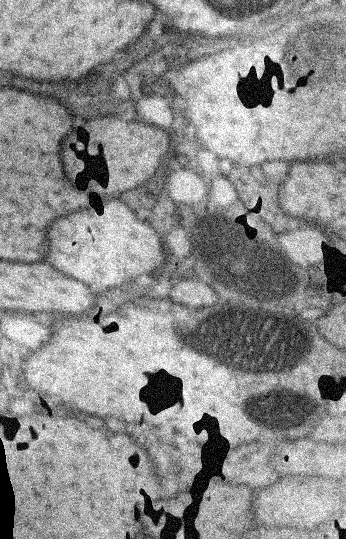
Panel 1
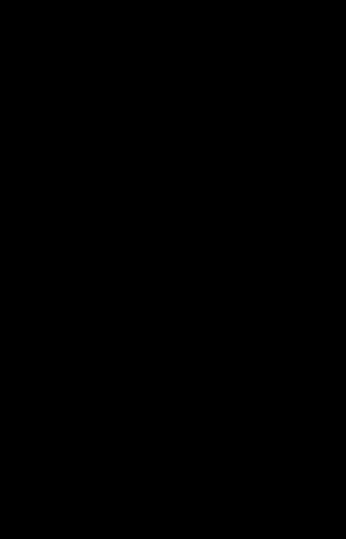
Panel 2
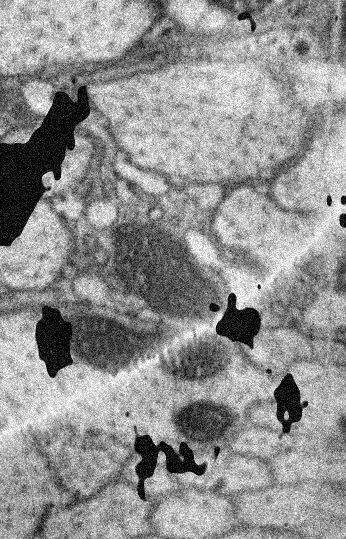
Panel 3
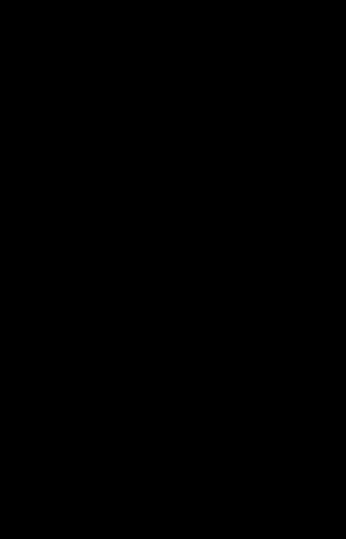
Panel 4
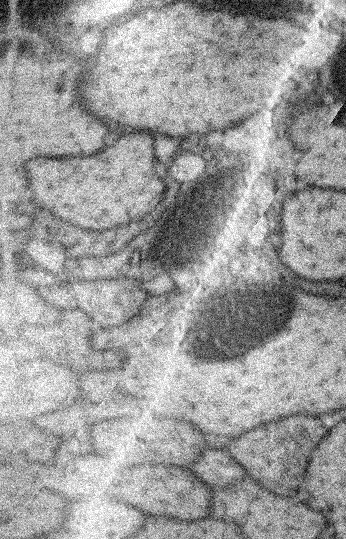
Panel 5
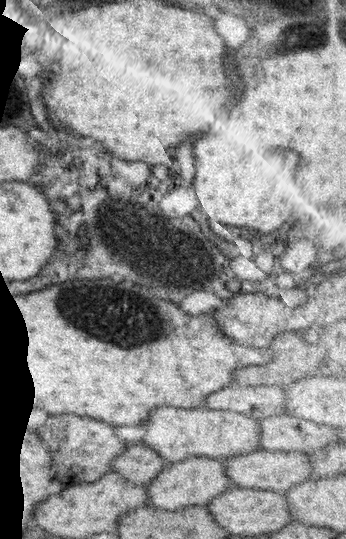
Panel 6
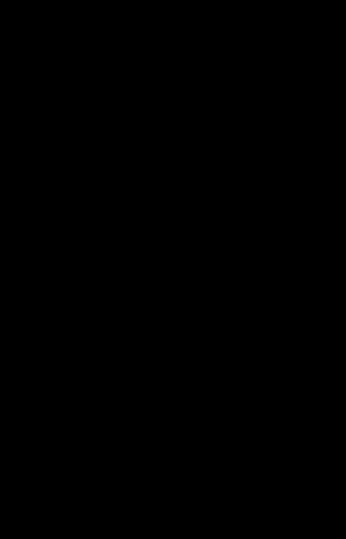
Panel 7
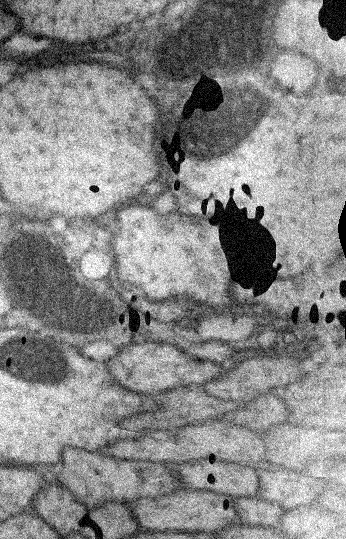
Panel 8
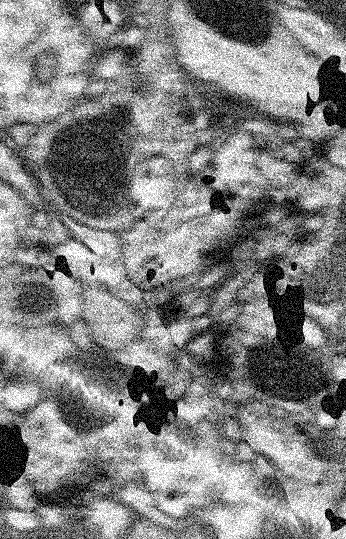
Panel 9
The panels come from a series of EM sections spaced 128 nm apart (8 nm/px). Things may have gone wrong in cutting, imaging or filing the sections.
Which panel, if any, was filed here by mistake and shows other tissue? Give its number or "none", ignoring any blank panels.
9

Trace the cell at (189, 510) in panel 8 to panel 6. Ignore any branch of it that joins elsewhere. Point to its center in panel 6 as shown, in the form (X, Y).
(268, 470)

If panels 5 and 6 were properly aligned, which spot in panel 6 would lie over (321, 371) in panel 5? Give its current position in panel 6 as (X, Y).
(51, 373)

